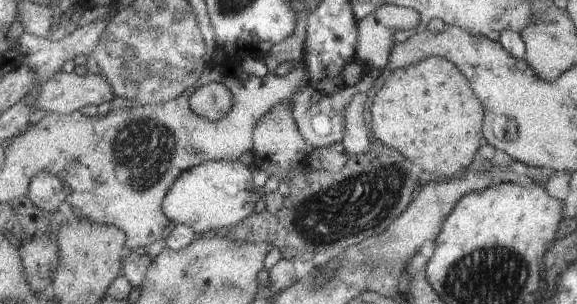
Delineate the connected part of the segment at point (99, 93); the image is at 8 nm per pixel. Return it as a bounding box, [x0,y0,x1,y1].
[32,71,114,116]

